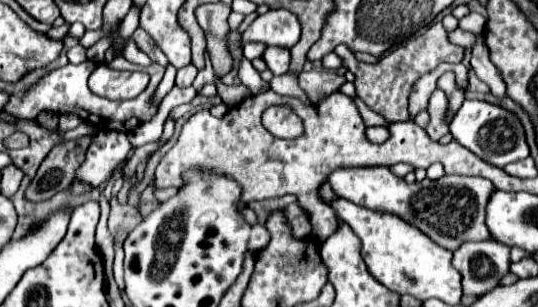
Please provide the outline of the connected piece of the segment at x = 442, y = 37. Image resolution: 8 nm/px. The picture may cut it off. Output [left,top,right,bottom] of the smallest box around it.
[334,18,464,122]

